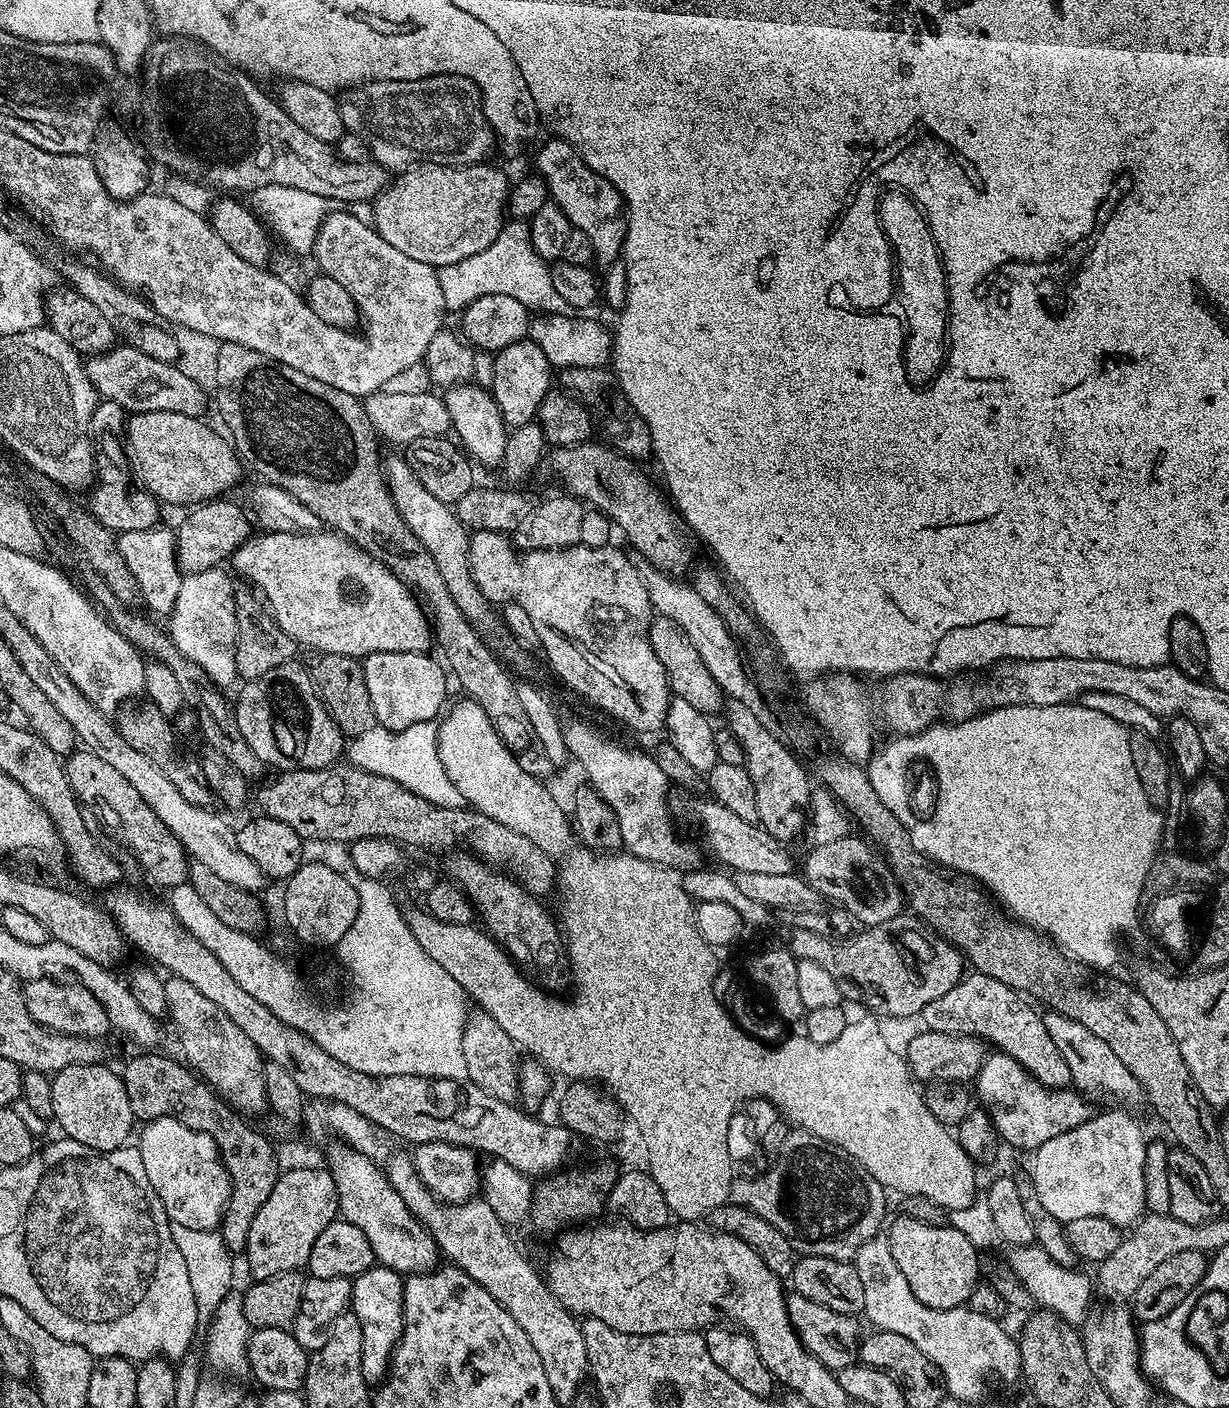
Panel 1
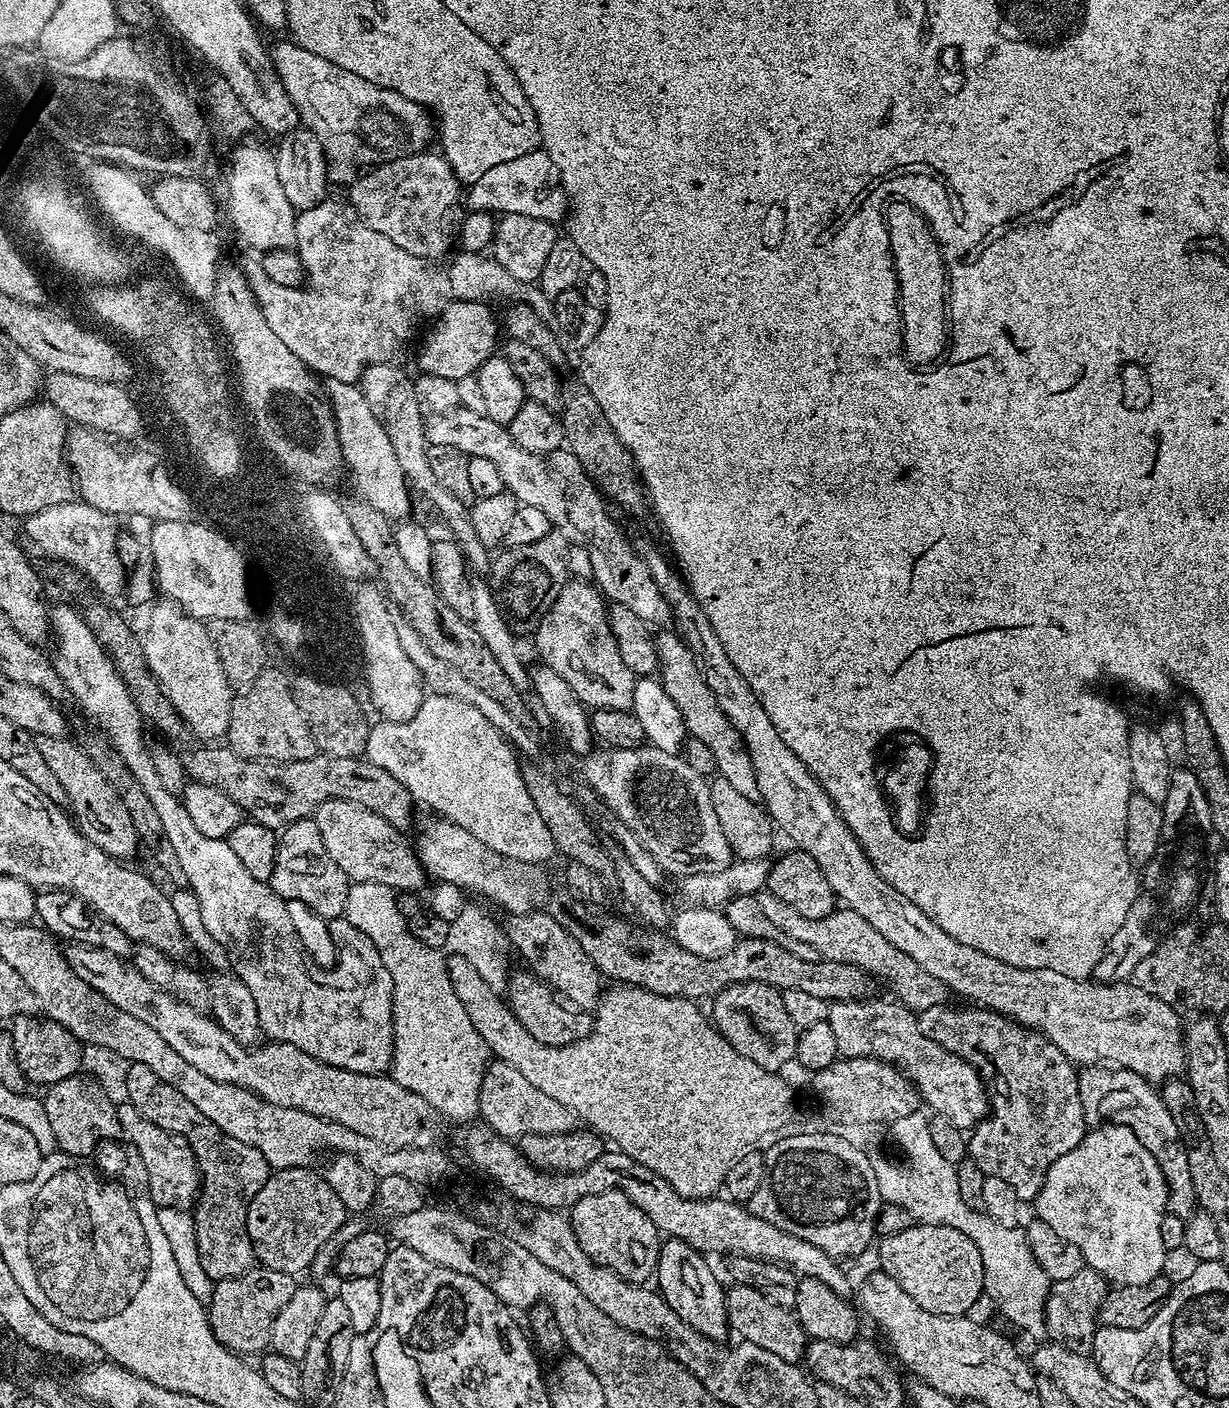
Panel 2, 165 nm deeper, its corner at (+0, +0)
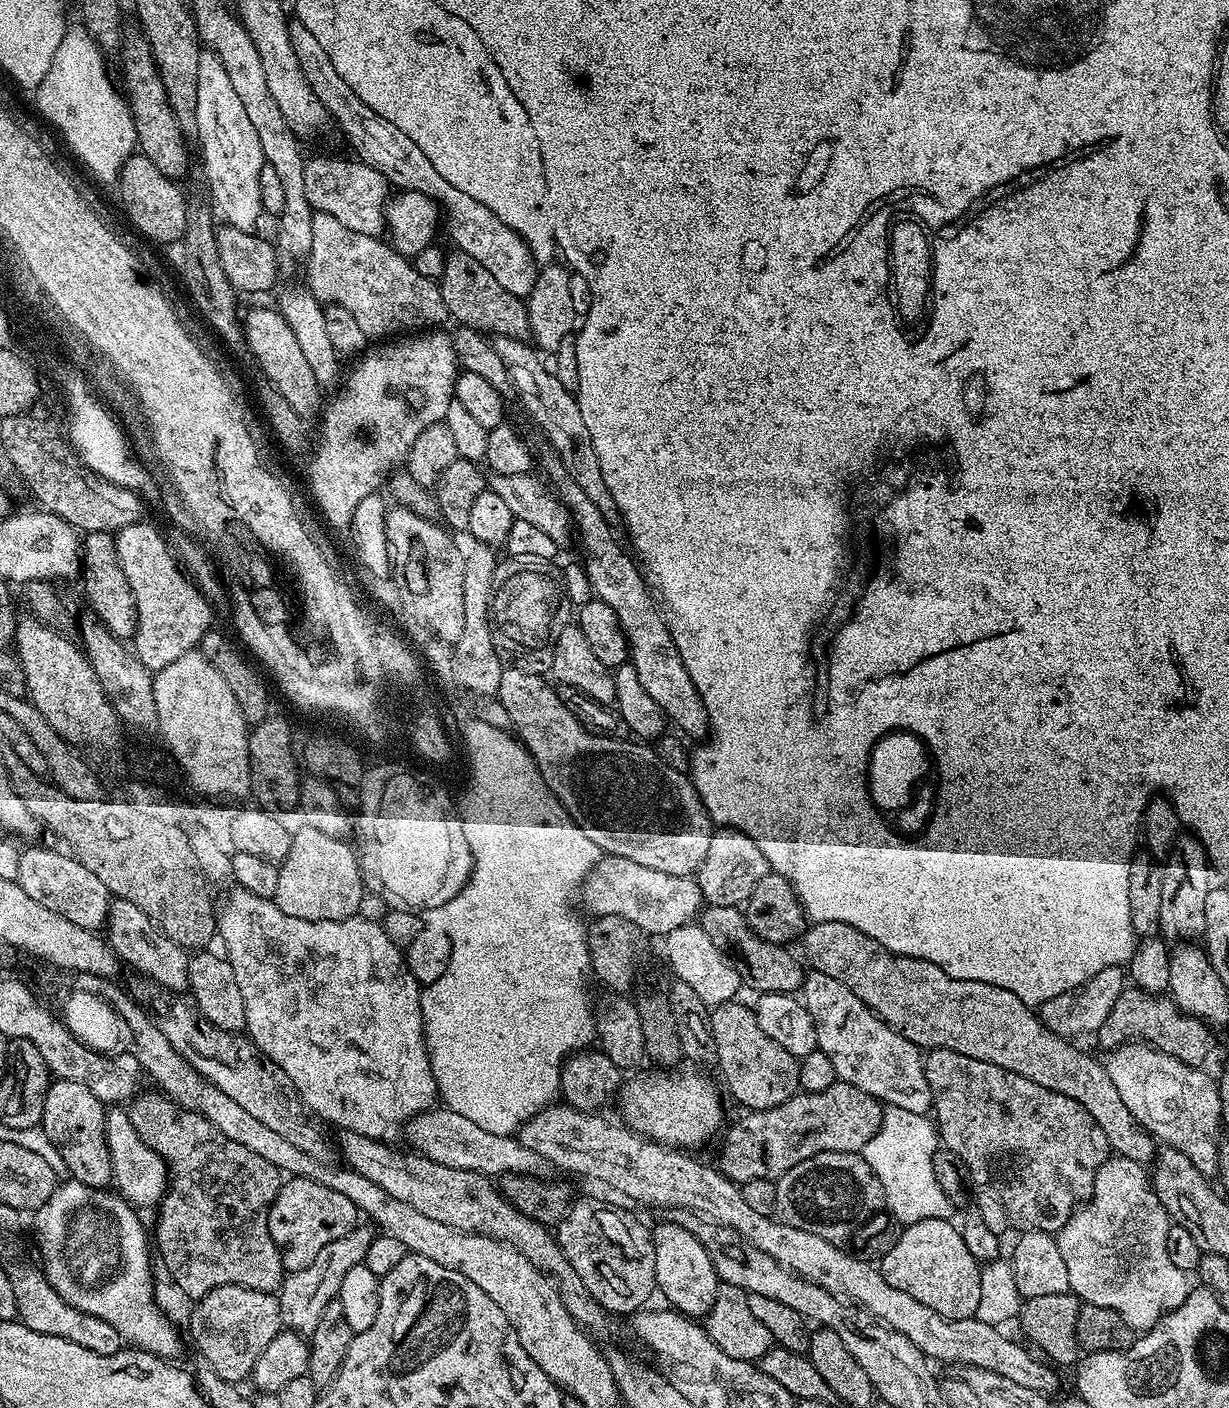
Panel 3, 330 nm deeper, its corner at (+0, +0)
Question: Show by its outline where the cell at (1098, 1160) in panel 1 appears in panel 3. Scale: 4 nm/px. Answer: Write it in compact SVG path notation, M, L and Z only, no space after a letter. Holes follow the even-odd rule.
M1108 1159L1096 1172L1090 1199L1055 1233L1058 1250L1062 1250L1062 1262L1066 1262L1066 1274L1070 1274L1068 1287L1072 1295L1083 1303L1114 1310L1137 1334L1147 1332L1161 1316L1182 1306L1190 1291L1189 1273L1170 1262L1169 1227L1168 1212L1152 1189L1145 1165Z

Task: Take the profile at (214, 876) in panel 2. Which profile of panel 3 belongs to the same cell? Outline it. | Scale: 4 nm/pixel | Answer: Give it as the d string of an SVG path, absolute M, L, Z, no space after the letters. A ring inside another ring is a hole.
M236 888L225 898L224 905L221 908L219 906L214 921L218 940L220 936L224 943L223 955L232 967L234 982L238 982L238 994L242 996L244 1007L244 1028L251 1041L267 1059L290 1076L290 1081L297 1088L297 1094L309 1113L315 1114L321 1121L329 1120L330 1123L337 1124L337 1129L357 1132L371 1140L379 1140L394 1135L399 1124L400 1127L407 1125L413 1116L429 1111L438 1093L432 1071L428 1068L428 1054L424 1046L424 1023L420 1014L421 989L408 972L405 953L394 942L390 942L390 938L386 938L383 927L377 921L375 924L374 921L363 920L362 917L363 915L357 914L348 916L345 920L290 918L290 914L282 914L282 910L278 910L272 900L263 900L261 896L250 894L245 888Z

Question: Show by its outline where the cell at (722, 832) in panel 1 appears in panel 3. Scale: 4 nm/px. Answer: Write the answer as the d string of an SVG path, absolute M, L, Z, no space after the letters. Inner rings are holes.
M505 667L502 674L502 682L496 691L500 704L506 710L508 715L508 723L511 731L517 740L524 745L524 749L536 764L536 769L540 771L540 777L544 780L544 784L552 791L553 796L562 807L566 810L566 814L576 823L582 830L582 834L586 834L586 838L590 838L590 842L594 842L594 846L598 846L601 853L610 856L621 856L622 858L630 858L630 862L638 862L638 866L646 866L650 870L662 870L662 874L674 874L675 876L692 876L698 870L698 866L702 862L702 858L706 858L706 849L710 847L710 838L714 831L714 825L708 817L708 812L704 809L704 804L700 801L700 796L696 793L691 779L685 773L678 770L670 770L670 766L666 766L656 756L655 751L647 743L633 742L631 739L620 740L616 736L596 736L592 732L588 732L578 722L578 718L574 718L574 714L570 714L570 710L566 710L566 706L560 704L560 699L556 694L556 688L548 685L540 676L535 676L532 672L527 672L524 668Z

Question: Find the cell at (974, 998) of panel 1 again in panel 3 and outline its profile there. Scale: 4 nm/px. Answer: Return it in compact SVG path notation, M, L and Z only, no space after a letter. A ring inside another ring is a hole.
M930 1048L923 1053L922 1059L924 1061L924 1073L926 1074L926 1082L930 1086L930 1094L932 1095L932 1107L930 1109L931 1115L934 1117L934 1123L936 1131L938 1133L938 1140L941 1145L945 1148L949 1148L954 1154L958 1154L958 1158L962 1158L964 1165L968 1167L968 1174L971 1183L976 1186L983 1186L985 1188L991 1188L995 1192L996 1196L1002 1202L1002 1206L1006 1210L1006 1218L1008 1219L1009 1225L1013 1229L1017 1228L1017 1233L1023 1234L1026 1232L1046 1232L1049 1234L1055 1234L1059 1232L1060 1228L1070 1219L1073 1212L1077 1208L1081 1207L1091 1197L1092 1186L1096 1172L1101 1166L1103 1166L1108 1159L1110 1159L1110 1149L1106 1142L1106 1134L1102 1134L1102 1126L1098 1126L1098 1122L1094 1122L1094 1118L1090 1118L1090 1114L1082 1106L1078 1106L1078 1102L1074 1102L1074 1098L1066 1098L1066 1094L1058 1094L1054 1090L1046 1090L1046 1086L1038 1086L1038 1082L1030 1082L1030 1078L1022 1078L1022 1074L1014 1074L1010 1070L1006 1070L1002 1066L994 1066L990 1062L982 1062L978 1058L966 1058L966 1054L958 1054L954 1050L949 1048Z

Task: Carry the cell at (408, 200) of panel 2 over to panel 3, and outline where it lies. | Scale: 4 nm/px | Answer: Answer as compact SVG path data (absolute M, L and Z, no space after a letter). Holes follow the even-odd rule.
M308 156L304 161L306 198L313 212L330 214L342 226L358 230L358 234L379 237L385 231L384 207L388 204L390 185L374 166L357 158L335 160L332 156Z

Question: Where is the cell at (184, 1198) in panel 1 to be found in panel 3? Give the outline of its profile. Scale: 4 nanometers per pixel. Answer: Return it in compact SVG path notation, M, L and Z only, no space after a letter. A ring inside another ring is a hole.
M112 1106L105 1111L104 1141L108 1145L108 1158L112 1164L110 1180L113 1185L116 1183L115 1191L137 1209L157 1205L168 1188L168 1168L158 1153L142 1142L123 1107Z

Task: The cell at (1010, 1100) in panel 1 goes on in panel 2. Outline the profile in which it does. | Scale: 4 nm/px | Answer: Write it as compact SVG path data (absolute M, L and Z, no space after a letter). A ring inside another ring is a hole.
M837 1000L829 1007L827 1021L830 1030L834 1030L841 1057L868 1057L899 1066L920 1091L921 1101L927 1107L929 1104L935 1115L961 1130L975 1128L990 1112L990 1092L980 1071L958 1058L958 1054L950 1054L950 1050L938 1046L938 1042L930 1042L920 1032L917 1013L888 1000Z

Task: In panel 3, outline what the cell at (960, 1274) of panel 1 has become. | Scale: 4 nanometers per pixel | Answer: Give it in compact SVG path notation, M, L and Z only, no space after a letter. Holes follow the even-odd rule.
M926 1218L907 1225L878 1267L890 1286L910 1294L922 1306L930 1306L934 1314L947 1320L970 1320L975 1317L982 1298L981 1265L966 1250L959 1227L952 1223L951 1219Z

